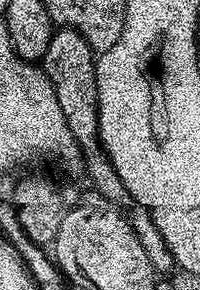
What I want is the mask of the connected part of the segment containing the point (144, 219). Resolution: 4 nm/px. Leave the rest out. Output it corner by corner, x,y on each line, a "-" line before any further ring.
59,27
48,42
48,50
44,50
40,67
46,73
48,82
52,82
52,90
56,94
56,102
60,102
60,110
64,114
64,122
68,122
68,130
72,130
72,138
78,143
79,153
84,161
84,173
90,179
95,193
108,198
126,214
126,221
132,226
136,238
140,238
140,246
144,246
144,254
148,254
148,262
152,262
155,273
170,274
176,265
172,258
172,250
164,243
160,230
144,206
133,203
124,186
120,182
120,174
112,166
106,151
102,148
102,140
98,136
98,87
96,86
96,53
88,46
88,42
75,28

